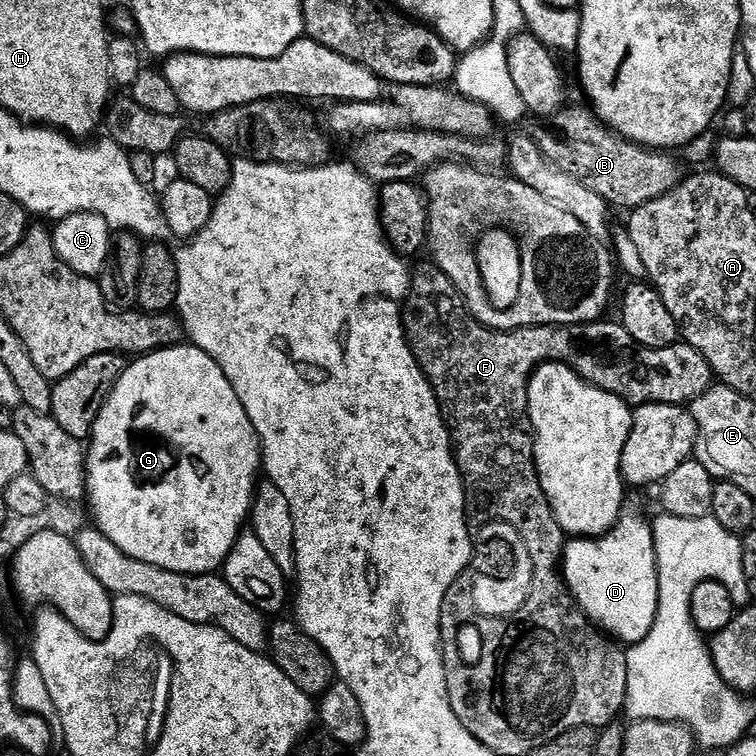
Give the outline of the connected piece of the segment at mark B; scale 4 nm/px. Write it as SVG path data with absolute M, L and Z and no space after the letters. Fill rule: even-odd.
M565 106L556 113L556 128L548 136L539 137L541 151L555 167L561 168L570 178L578 178L586 190L602 194L613 209L631 210L672 192L682 179L675 155L655 148L643 148L641 144L622 138L611 128L601 123L591 107L571 108Z

